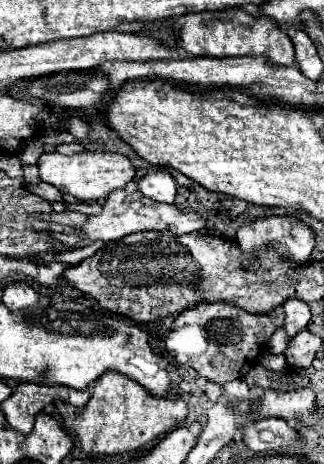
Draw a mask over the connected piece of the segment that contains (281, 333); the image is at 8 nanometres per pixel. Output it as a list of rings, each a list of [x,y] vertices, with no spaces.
[[[279,328],[273,333],[267,342],[267,349],[273,354],[283,354],[289,343],[289,336],[283,328]]]

